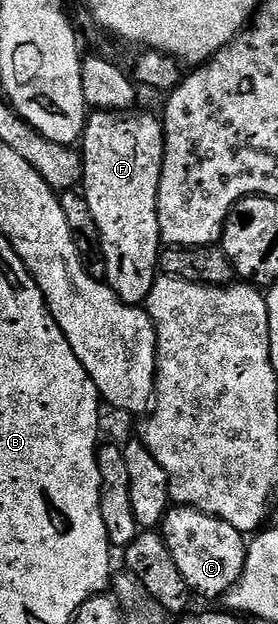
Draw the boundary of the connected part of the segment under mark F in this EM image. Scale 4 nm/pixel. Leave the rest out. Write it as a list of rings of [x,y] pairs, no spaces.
[[[95,111],[87,118],[81,138],[83,179],[81,192],[97,219],[107,275],[105,284],[127,305],[142,306],[157,280],[161,242],[159,239],[159,184],[163,170],[163,122],[151,113]]]

